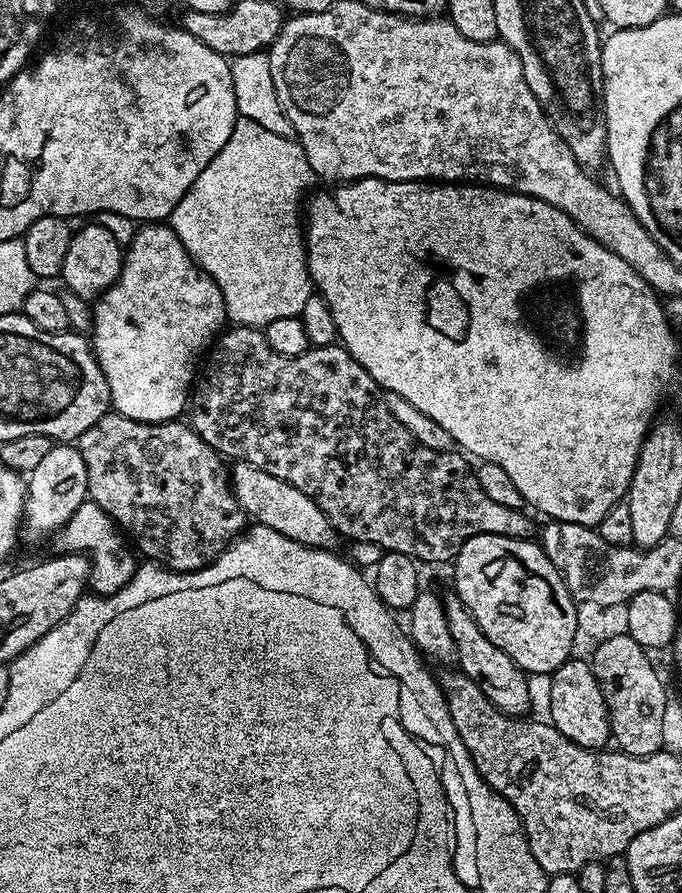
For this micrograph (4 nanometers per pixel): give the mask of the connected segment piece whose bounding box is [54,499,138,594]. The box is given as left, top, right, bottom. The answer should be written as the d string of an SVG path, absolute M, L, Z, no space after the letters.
M87 499L82 506L78 506L70 522L63 524L60 531L55 533L54 540L57 553L78 552L91 560L90 588L93 593L116 592L122 586L126 586L126 582L130 582L130 578L136 573L138 560L129 541L120 527L112 521L110 514L106 514L106 510L102 510L102 506L98 506L93 500Z

